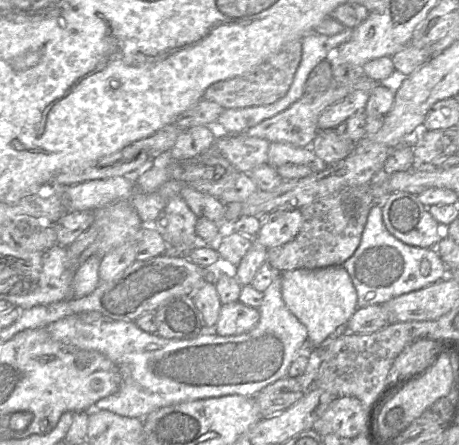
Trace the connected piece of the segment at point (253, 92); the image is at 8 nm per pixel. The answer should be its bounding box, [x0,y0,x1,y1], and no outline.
[203,39,302,109]

